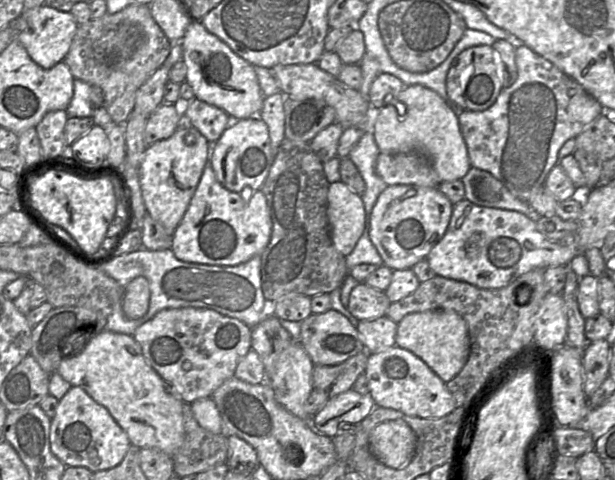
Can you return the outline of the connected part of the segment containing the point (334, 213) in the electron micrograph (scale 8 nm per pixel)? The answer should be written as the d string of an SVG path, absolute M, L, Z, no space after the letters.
M341 180L329 184L327 216L332 242L343 256L350 254L365 228L362 197Z

